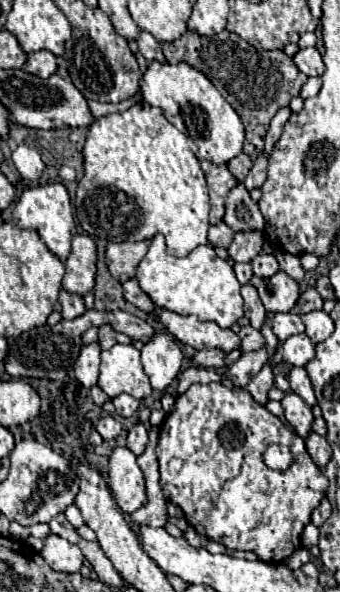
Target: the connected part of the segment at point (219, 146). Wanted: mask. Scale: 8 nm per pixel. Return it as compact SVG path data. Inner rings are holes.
M152 61L142 77L142 97L146 103L160 107L166 119L196 143L198 159L222 165L242 153L244 125L238 113L220 95L220 91L206 79L206 75L196 71L194 67L186 63L160 65L158 61Z

